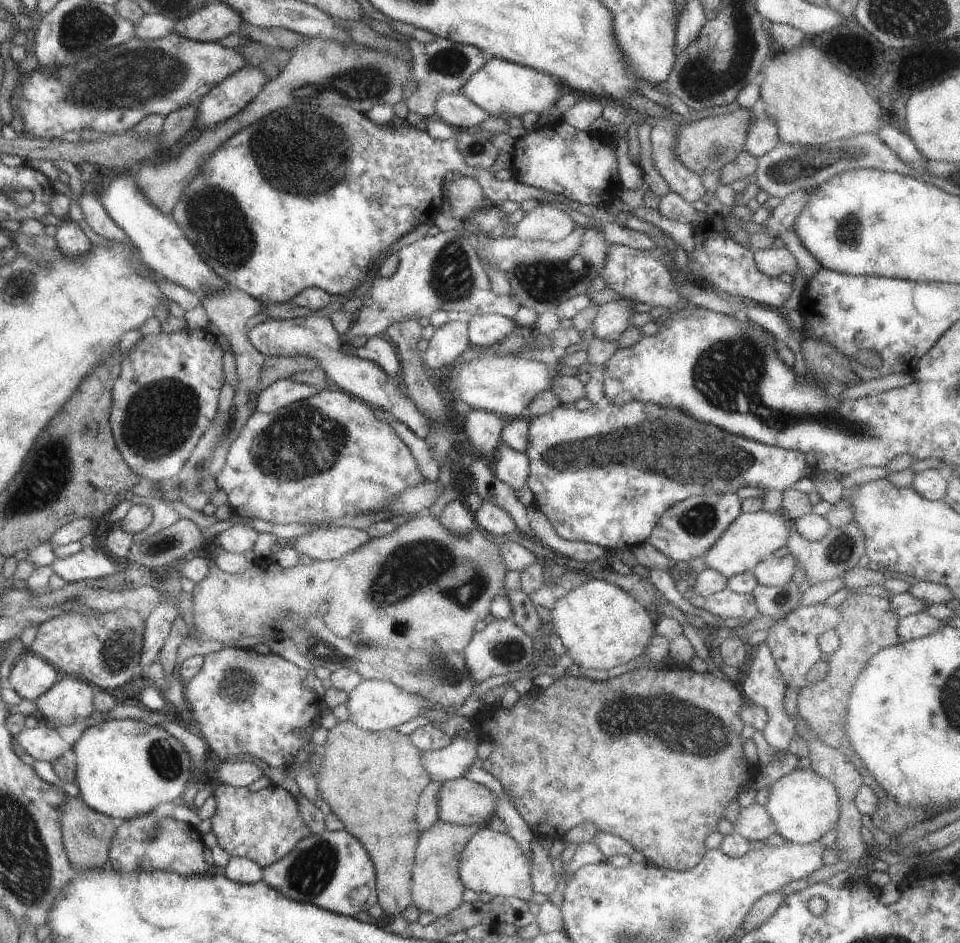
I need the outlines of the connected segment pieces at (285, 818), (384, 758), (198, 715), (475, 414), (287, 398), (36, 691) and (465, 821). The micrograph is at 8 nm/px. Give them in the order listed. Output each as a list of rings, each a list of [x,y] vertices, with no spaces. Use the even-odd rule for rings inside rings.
[[[218,784],[212,796],[216,799],[216,808],[211,818],[211,832],[220,848],[231,857],[246,857],[266,868],[312,834],[300,816],[298,801],[280,785],[270,784],[252,792],[247,787]]]
[[[350,720],[340,721],[328,731],[325,744],[319,749],[321,763],[315,774],[319,797],[330,805],[331,812],[343,822],[344,831],[355,836],[369,852],[376,871],[377,903],[384,915],[399,917],[411,905],[411,880],[415,850],[421,830],[416,820],[421,792],[431,781],[421,759],[421,750],[408,735],[398,730],[367,731]]]
[[[231,647],[214,651],[204,656],[198,674],[184,683],[184,698],[190,704],[193,718],[191,728],[206,739],[211,756],[217,761],[246,754],[262,760],[272,768],[287,769],[298,752],[309,744],[309,738],[302,734],[302,730],[321,718],[319,704],[324,699],[304,686],[307,674],[307,670],[292,664],[279,654],[261,654],[251,648]]]
[[[471,409],[464,420],[466,436],[474,450],[482,456],[492,453],[500,442],[506,418],[494,411]]]
[[[286,377],[265,386],[265,389],[262,389],[261,393],[257,394],[255,408],[263,413],[271,413],[281,409],[283,406],[315,395],[317,392],[326,389],[325,385],[327,383],[321,386],[299,383]]]
[[[28,651],[14,663],[10,675],[1,683],[3,688],[14,690],[20,698],[36,700],[59,679],[61,673],[42,657]]]
[[[465,776],[442,782],[438,818],[453,825],[489,825],[496,818],[497,796],[493,790]]]

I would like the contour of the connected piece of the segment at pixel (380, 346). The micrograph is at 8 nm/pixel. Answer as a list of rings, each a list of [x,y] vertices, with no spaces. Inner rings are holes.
[[[382,336],[368,337],[366,344],[362,347],[345,346],[345,348],[350,355],[375,362],[391,377],[395,377],[401,368],[401,360],[394,344],[384,340]]]

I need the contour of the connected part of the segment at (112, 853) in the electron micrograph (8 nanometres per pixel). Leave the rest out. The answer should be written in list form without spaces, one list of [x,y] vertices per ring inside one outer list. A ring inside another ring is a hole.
[[[153,811],[118,821],[116,832],[110,841],[108,862],[119,871],[170,871],[182,876],[216,874],[213,865],[203,857],[206,846],[202,835],[194,825],[171,817],[160,817]]]

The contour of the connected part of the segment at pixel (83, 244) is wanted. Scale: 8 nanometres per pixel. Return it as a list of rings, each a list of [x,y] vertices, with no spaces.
[[[68,215],[63,218],[66,224],[58,226],[54,238],[61,254],[72,260],[86,254],[91,249],[91,243],[76,222],[72,221]]]

